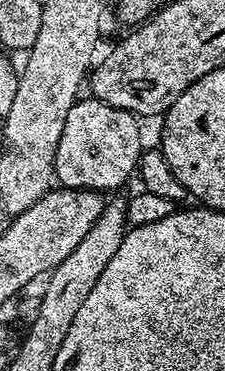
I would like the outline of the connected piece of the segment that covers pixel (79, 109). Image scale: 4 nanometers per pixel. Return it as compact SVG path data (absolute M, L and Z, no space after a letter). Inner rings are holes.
M86 96L74 103L74 107L68 112L68 120L64 120L64 132L60 132L60 144L58 151L54 153L54 176L57 185L68 190L107 192L106 190L114 190L132 178L142 152L138 118L126 110L104 104L99 98Z

